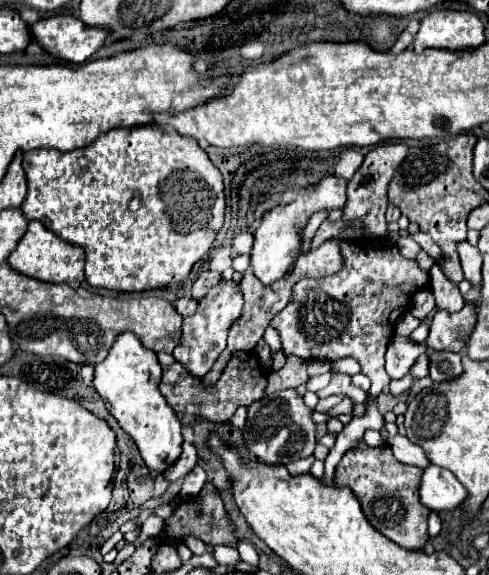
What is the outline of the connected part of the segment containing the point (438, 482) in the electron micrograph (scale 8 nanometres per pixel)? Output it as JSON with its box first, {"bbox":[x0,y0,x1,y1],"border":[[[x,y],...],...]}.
{"bbox":[419,464,467,512],"border":[[[429,464],[423,468],[419,482],[419,500],[433,512],[455,510],[467,498],[467,490],[461,482],[445,468]]]}

